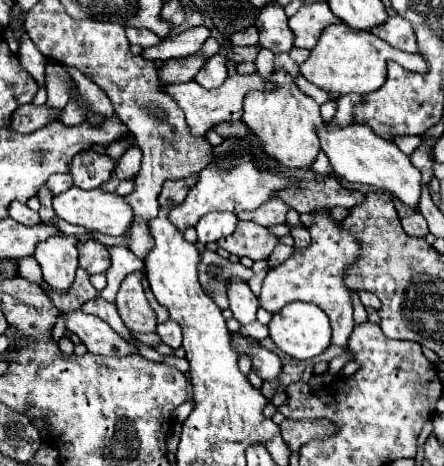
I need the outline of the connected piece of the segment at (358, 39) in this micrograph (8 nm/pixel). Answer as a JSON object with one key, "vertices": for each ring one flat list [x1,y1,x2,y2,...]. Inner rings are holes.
{"vertices":[[334,24,322,32,322,38,314,46,310,58,304,64,300,64,300,72,304,74,306,80,310,80,312,84,326,92,336,92,342,96,350,92,368,94,384,84,388,60,396,60,404,68,422,72,422,58,418,54,400,52,370,32,360,32,344,24]]}

